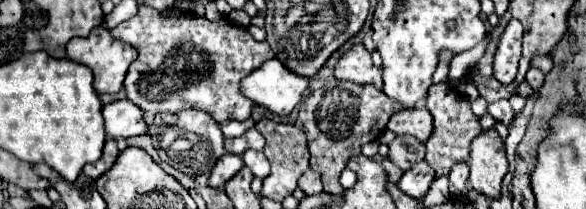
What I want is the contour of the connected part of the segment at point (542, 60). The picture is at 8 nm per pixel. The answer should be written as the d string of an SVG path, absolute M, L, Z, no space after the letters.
M536 55L533 57L531 65L540 69L546 75L551 71L553 62L549 55Z

